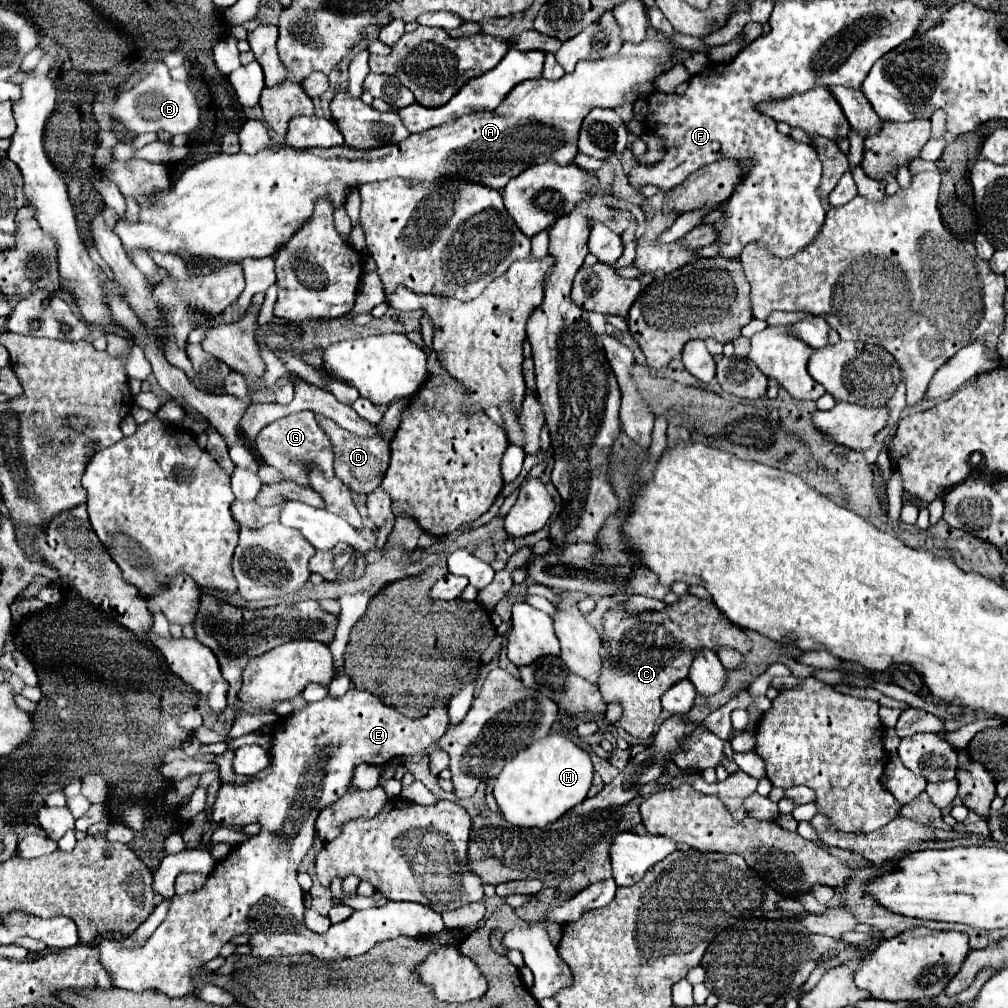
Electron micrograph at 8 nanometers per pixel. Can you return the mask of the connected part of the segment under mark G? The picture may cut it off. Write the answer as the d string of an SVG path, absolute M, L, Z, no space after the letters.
M311 411L293 413L293 415L287 415L271 425L267 425L257 435L257 449L267 465L277 467L279 471L285 471L299 485L309 485L309 479L307 479L309 465L317 465L325 471L327 477L333 477L333 451L331 451L329 437L317 425L315 413L311 413Z

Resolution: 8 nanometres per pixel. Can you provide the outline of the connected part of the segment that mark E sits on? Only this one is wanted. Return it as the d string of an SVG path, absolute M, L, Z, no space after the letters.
M349 689L343 697L325 697L323 701L307 703L303 709L293 711L291 715L279 719L271 733L271 749L269 749L269 773L261 779L251 779L247 783L225 783L219 789L217 801L211 809L211 817L219 825L249 825L259 823L263 831L257 837L247 839L241 845L235 845L229 855L217 861L215 869L209 873L207 883L185 895L173 895L171 907L163 923L151 933L151 937L141 947L123 947L117 939L103 939L99 949L99 961L103 969L113 979L115 987L145 991L157 989L171 997L181 997L193 993L191 969L199 967L199 963L207 963L219 955L221 947L229 943L237 935L263 935L263 953L269 955L293 955L293 953L313 953L319 959L335 959L335 957L357 957L369 951L377 941L395 939L401 935L421 937L429 933L443 933L443 919L429 905L407 903L407 901L389 901L385 907L361 909L355 911L349 919L332 924L327 933L319 935L307 931L303 925L305 911L305 895L297 883L297 869L301 859L307 855L315 837L315 819L319 811L331 803L335 803L349 787L353 769L359 763L383 765L397 755L419 755L427 747L435 745L449 723L447 705L435 703L429 713L421 719L411 719L399 713L395 707L381 703L373 693Z

